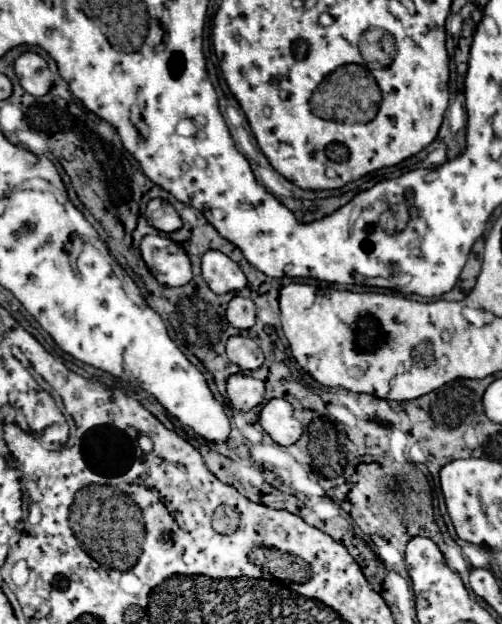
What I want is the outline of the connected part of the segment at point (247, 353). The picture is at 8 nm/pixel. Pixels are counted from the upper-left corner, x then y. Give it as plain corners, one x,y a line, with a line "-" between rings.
231,336
227,340
227,356
243,372
253,372
263,364
263,350
259,344
247,336

